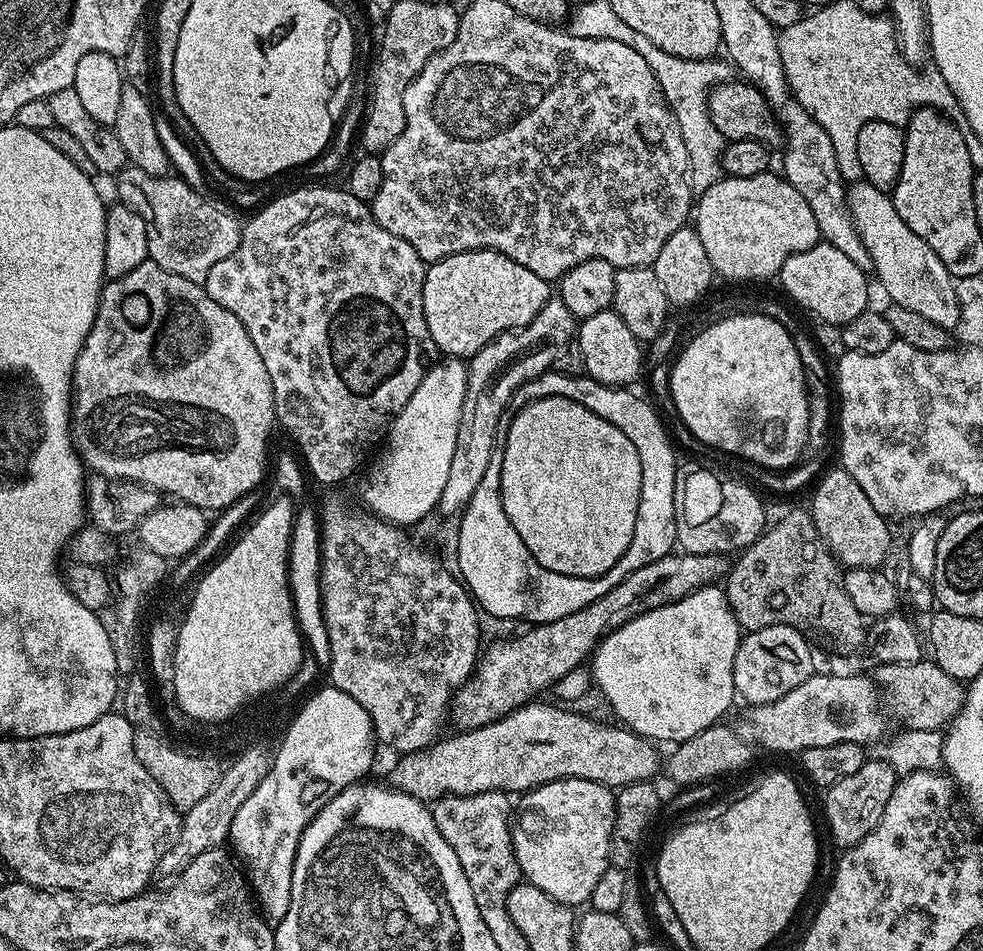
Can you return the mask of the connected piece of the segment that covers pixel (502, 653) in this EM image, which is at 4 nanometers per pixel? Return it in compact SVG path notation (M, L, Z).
M681 551L680 556L669 554L634 570L622 582L618 582L602 598L566 614L566 618L549 624L529 627L529 632L513 640L500 640L483 649L476 670L456 690L450 705L450 720L460 730L481 728L509 716L516 708L522 708L543 688L551 689L566 674L581 667L596 651L600 641L615 628L638 618L663 604L689 596L700 588L717 583L716 580L729 571L730 564L724 556L714 554L690 554Z

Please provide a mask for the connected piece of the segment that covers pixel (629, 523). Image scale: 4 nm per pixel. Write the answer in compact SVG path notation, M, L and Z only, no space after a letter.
M551 396L550 398L538 399L534 403L517 409L516 415L507 423L504 435L506 442L504 450L500 453L500 497L502 498L503 510L509 518L514 530L518 531L518 536L522 538L523 544L530 554L544 569L553 570L554 573L566 574L572 577L598 577L610 570L617 564L618 559L626 552L630 540L634 534L634 522L637 521L638 498L641 497L641 462L638 460L638 452L634 449L634 444L622 430L610 425L598 414L586 410L578 402L572 402L561 396Z

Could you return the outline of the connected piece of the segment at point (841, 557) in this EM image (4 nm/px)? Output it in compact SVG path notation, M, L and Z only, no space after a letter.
M842 466L835 467L829 467L815 485L817 488L812 496L810 511L816 532L845 569L879 569L892 544L889 521L878 510L874 510L874 502L870 502L866 494L862 494L862 486L858 486L858 482L850 478L848 471Z

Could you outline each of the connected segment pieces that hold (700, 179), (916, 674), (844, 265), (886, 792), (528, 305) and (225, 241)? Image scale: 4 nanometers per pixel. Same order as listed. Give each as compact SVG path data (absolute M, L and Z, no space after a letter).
M670 55L668 64L656 64L650 66L650 70L656 68L654 76L659 82L660 90L664 95L664 101L675 118L685 143L688 164L688 185L691 186L693 197L699 198L710 186L722 178L723 168L720 160L724 153L725 139L709 116L708 95L715 87L715 79L708 78L708 67L711 67L708 59L684 59L676 55Z
M921 658L918 662L909 664L880 664L878 670L878 688L887 711L892 711L906 727L924 732L920 734L939 733L947 729L964 705L965 685L950 678L950 674L946 674L946 670L942 670L931 658Z
M821 242L810 250L802 250L786 258L779 270L778 281L788 291L789 298L793 300L791 303L797 309L805 308L828 324L843 326L850 322L850 318L858 318L858 314L869 311L868 280L864 276L867 276L865 269L854 266L842 250Z
M865 759L862 770L850 774L850 778L842 778L842 782L834 782L823 793L824 816L828 819L828 828L832 831L832 840L847 850L853 844L862 842L874 826L878 826L878 818L882 818L884 804L890 802L890 794L894 790L898 775L887 759Z
M481 248L479 252L459 252L429 263L424 273L422 306L430 338L436 343L436 352L448 358L471 358L495 336L527 327L542 306L546 306L550 298L548 288L549 281L538 278L538 274L526 270L526 266L518 266L518 262L506 258L506 254L488 248Z
M129 166L116 173L114 183L115 199L134 210L138 218L146 222L148 259L170 274L178 274L190 282L203 285L210 269L217 262L222 262L222 258L230 258L240 244L242 220L236 217L239 215L223 203L220 205L207 200L175 174L155 176Z

